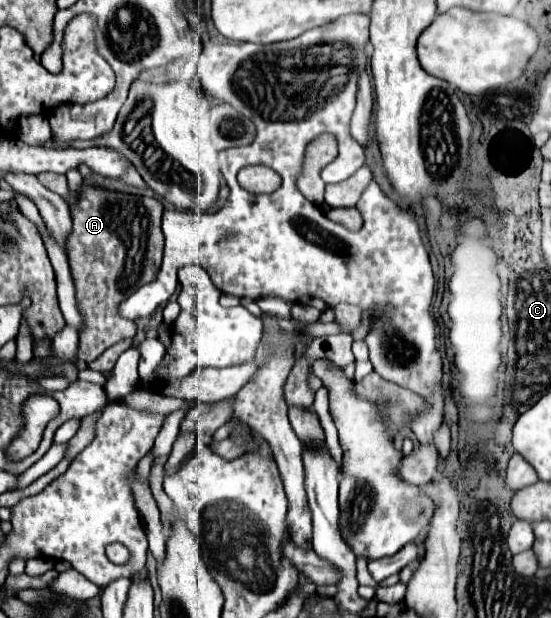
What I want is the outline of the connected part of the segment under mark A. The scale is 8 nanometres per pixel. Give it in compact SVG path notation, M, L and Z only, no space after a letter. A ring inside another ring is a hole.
M52 172L36 176L43 186L59 196L73 198L73 230L67 236L67 254L77 286L77 300L87 322L79 336L77 358L93 362L109 346L113 346L113 308L147 282L153 282L161 268L165 244L161 230L163 204L157 198L115 192L87 182L83 182L79 194L71 194L67 178L58 178Z

